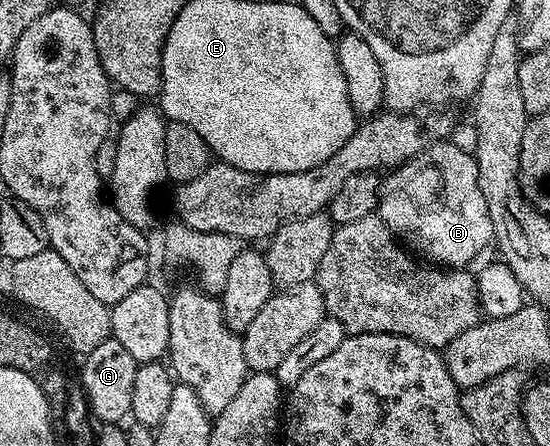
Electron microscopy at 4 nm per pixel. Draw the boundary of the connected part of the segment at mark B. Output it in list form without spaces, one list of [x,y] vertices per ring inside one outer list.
[[[443,140],[436,146],[428,145],[417,157],[388,173],[381,182],[377,213],[404,247],[410,248],[416,255],[424,254],[419,256],[443,268],[470,267],[470,262],[487,245],[490,247],[495,237],[493,220],[489,220],[489,208],[485,208],[485,196],[481,196],[481,188],[477,188],[475,159],[461,152],[461,148],[457,148],[450,140]]]

